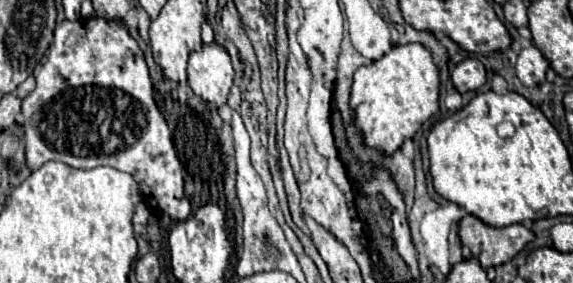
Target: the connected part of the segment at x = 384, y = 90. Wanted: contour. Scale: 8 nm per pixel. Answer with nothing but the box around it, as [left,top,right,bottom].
[351,42,439,154]

